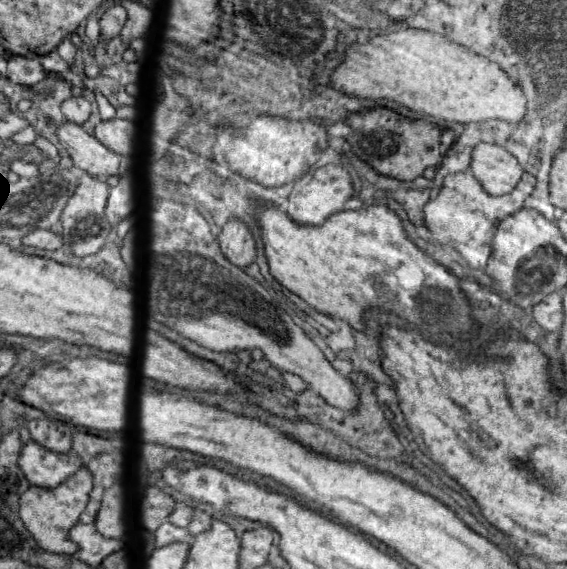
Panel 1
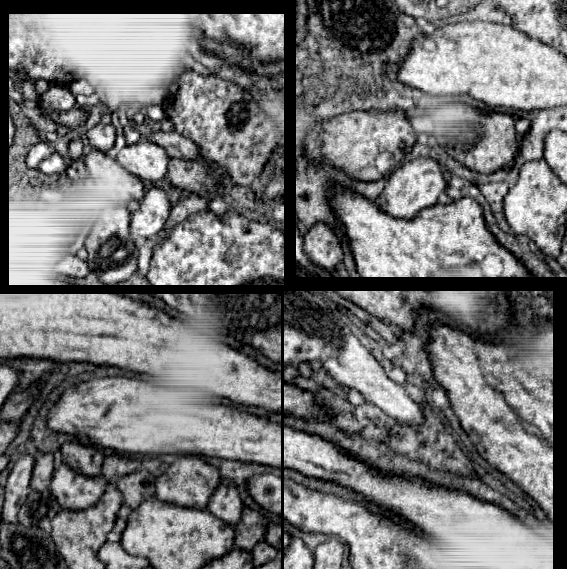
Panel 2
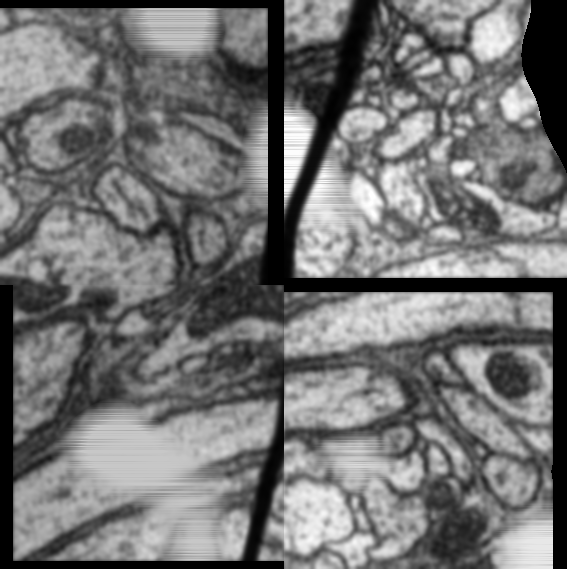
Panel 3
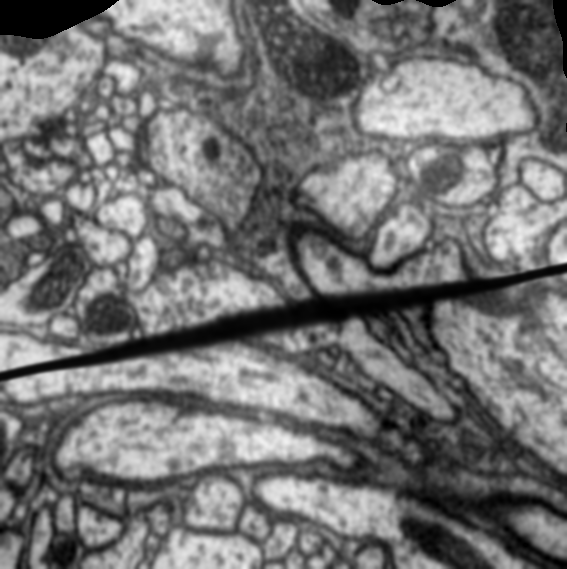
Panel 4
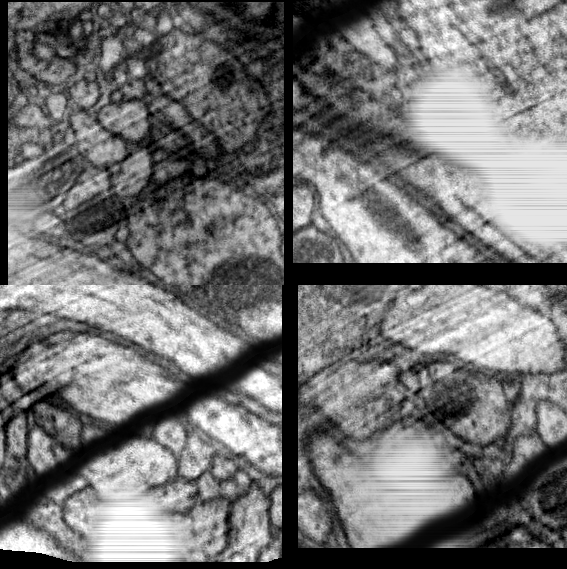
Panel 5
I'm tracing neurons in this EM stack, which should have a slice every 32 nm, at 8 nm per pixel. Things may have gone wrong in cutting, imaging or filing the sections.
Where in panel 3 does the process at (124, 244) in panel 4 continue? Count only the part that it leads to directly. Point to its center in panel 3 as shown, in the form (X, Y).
(414, 128)

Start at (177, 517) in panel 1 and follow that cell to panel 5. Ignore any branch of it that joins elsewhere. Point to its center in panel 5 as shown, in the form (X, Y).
(223, 468)

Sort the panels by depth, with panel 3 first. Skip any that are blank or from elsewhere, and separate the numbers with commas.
3, 1, 2, 5, 4

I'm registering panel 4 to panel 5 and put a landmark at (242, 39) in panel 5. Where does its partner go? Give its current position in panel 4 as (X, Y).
(223, 106)

